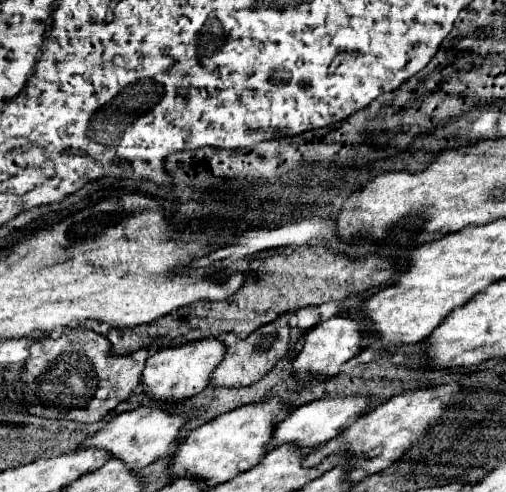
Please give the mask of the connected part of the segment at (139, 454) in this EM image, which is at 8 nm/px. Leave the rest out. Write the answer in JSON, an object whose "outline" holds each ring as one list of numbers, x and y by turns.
{"outline":[[136,407,134,411,126,411,126,413,112,417,98,433,84,439,80,443,80,447,94,447,94,449,110,451,112,457,122,459,122,463,126,463,126,467,130,467,132,471,142,469,146,465,154,463,156,459,170,457,176,451,176,435,188,419,190,419,190,413,170,415,170,413,156,409,156,407,152,407,152,409,150,407]]}

